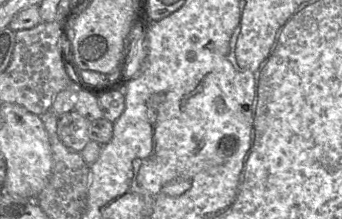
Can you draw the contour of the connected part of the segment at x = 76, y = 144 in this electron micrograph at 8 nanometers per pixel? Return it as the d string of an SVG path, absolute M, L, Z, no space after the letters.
M71 110L58 118L58 135L63 144L75 152L81 152L89 138L90 121Z

